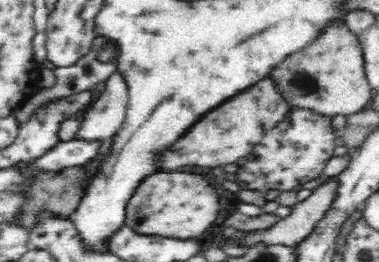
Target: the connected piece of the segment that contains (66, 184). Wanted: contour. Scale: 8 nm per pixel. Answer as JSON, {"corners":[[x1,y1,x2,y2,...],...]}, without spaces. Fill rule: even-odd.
{"corners":[[69,167,63,173,43,173,37,175,37,181,29,191,29,205,21,224,30,229,36,220,36,215,43,209,53,210,55,214,67,216,73,214,83,197,82,177,84,169]]}

